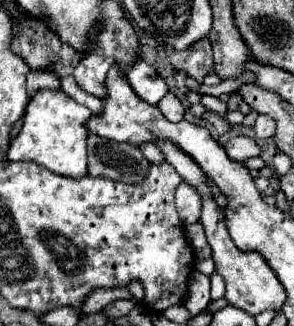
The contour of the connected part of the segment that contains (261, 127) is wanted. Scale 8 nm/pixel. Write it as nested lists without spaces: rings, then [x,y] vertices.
[[[258,116],[256,118],[256,124],[254,124],[256,138],[268,140],[268,138],[274,136],[274,130],[276,130],[276,122],[272,118],[266,118],[266,116]]]

